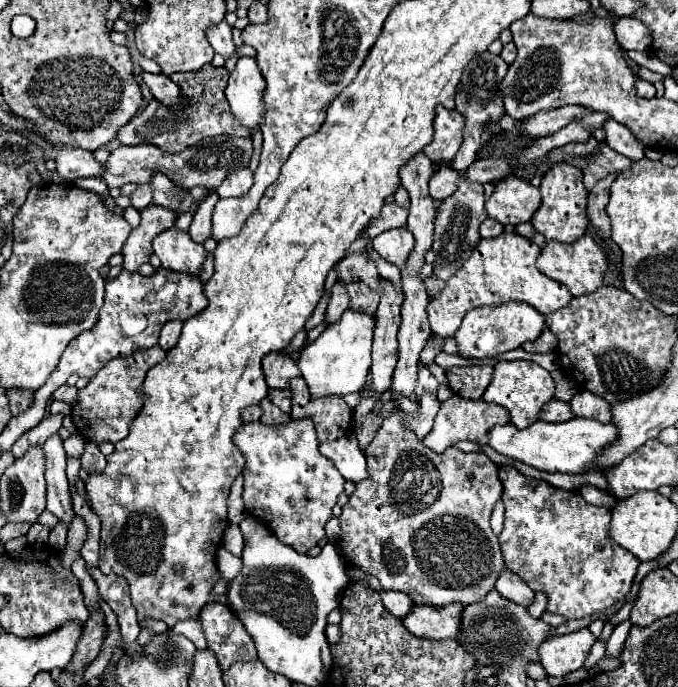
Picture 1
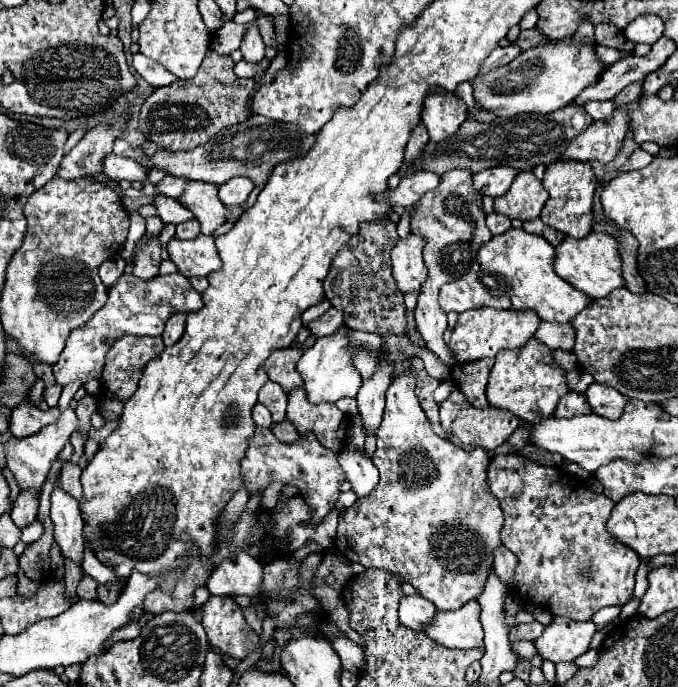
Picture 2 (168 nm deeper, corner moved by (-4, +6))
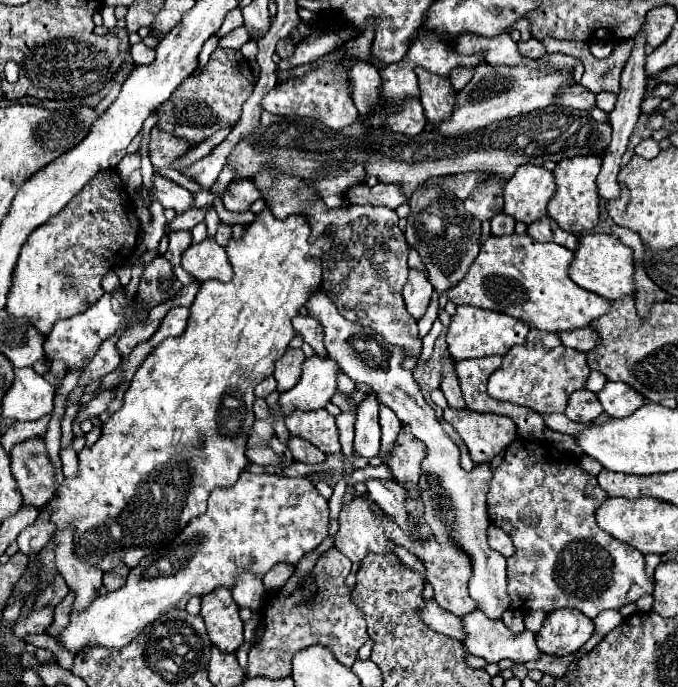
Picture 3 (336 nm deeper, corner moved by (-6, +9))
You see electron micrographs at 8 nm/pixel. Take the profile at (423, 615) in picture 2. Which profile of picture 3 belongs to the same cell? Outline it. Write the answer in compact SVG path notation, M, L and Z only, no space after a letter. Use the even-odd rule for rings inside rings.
M424 600L424 608L420 608L418 616L434 632L440 632L440 634L456 638L456 640L464 640L464 628L462 628L460 618L456 618L454 614L440 608L434 600Z

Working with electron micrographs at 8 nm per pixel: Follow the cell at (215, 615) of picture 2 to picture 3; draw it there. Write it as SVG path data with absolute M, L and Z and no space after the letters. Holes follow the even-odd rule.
M216 588L202 596L200 614L206 622L212 644L222 652L236 652L244 644L244 622L240 620L238 610L240 606L234 602L228 588Z

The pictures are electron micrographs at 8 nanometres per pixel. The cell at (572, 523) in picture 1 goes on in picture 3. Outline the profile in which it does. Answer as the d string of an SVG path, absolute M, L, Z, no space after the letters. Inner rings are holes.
M516 438L504 454L498 468L492 470L488 490L490 522L502 528L514 542L516 554L508 558L508 596L516 610L544 610L576 608L588 618L596 618L602 610L618 610L636 602L644 594L652 594L652 580L644 572L644 554L626 542L616 540L596 524L596 510L608 498L594 478L586 472L576 472L574 462L552 460L566 458L548 444L532 444Z

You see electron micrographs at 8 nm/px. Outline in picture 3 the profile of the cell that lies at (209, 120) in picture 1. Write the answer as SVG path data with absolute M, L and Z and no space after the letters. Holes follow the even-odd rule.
M216 48L204 68L196 68L176 92L160 106L156 108L158 122L156 126L162 132L174 134L178 138L184 138L190 144L200 144L208 136L212 136L216 130L234 126L240 118L240 108L252 94L256 84L256 78L250 70L250 62L242 56L240 50L228 50L228 48Z

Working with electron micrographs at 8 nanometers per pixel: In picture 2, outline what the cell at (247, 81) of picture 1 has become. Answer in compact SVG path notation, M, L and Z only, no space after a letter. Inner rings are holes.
M256 19L246 23L246 35L242 39L242 45L240 45L240 51L244 53L244 59L250 61L250 63L256 63L256 61L262 61L264 59L264 41L262 41L262 35L258 31L258 23Z

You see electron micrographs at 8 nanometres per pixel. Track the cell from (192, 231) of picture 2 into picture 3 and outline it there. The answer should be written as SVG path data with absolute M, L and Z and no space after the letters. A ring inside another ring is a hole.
M190 230L168 232L168 240L170 240L170 246L168 246L168 252L164 254L164 258L168 258L170 264L178 266L182 252L192 244L192 232Z

